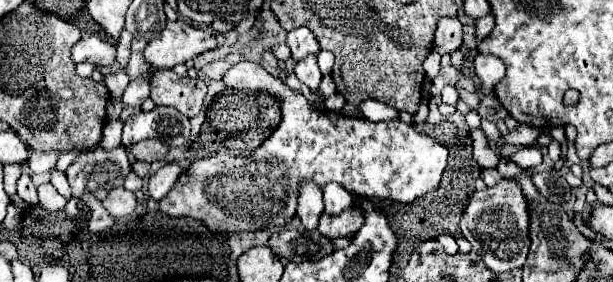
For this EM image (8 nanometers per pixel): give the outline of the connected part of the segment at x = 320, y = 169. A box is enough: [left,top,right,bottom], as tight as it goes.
[159,62,447,232]

